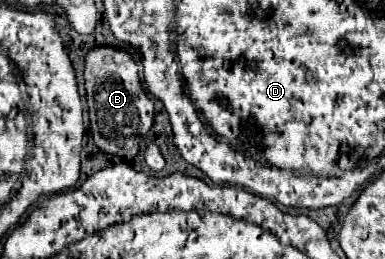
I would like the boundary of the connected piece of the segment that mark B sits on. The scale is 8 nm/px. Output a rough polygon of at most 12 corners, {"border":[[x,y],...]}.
{"border":[[131,53],[85,55],[95,145],[135,157],[153,101]]}

